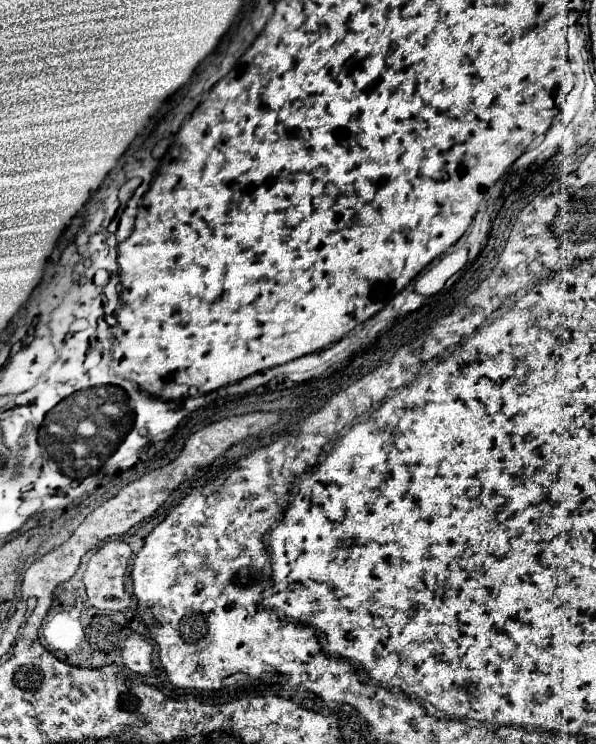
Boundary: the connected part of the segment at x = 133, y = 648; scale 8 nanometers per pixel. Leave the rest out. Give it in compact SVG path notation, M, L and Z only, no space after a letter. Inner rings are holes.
M133 634L133 638L127 638L123 650L121 650L121 658L123 664L137 674L149 674L151 672L151 650L153 646L143 640L143 636Z

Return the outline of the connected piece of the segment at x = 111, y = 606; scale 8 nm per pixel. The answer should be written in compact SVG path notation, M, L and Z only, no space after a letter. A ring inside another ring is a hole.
M113 540L103 544L89 560L83 574L87 598L101 610L125 610L131 604L129 592L125 592L125 574L129 570L131 548Z

